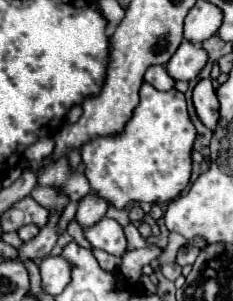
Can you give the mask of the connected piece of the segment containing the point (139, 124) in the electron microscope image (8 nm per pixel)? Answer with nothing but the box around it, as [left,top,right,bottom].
[80,83,196,209]

